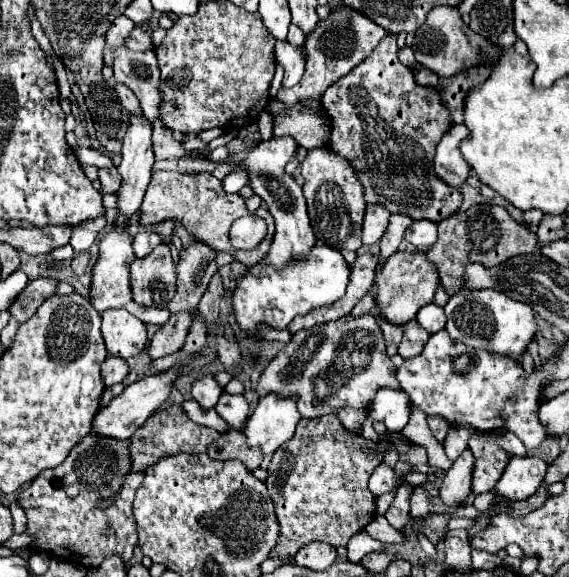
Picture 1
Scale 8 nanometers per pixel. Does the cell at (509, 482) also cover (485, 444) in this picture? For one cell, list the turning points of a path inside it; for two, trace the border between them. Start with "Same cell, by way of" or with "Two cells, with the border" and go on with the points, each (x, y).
Two cells, with the border (477, 496), (492, 491), (498, 484), (500, 477), (502, 477), (511, 457)

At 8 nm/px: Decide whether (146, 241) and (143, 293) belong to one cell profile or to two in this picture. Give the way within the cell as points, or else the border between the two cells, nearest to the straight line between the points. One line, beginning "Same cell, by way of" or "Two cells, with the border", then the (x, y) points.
Two cells, with the border (137, 258), (147, 257), (160, 243), (163, 243)

